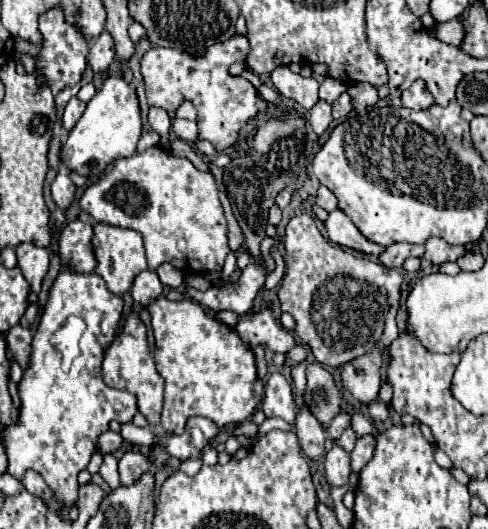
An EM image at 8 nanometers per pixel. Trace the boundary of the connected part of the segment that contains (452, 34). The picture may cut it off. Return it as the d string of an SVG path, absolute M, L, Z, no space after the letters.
M454 18L454 20L448 20L448 22L442 22L442 24L436 24L432 28L432 34L446 42L446 44L452 44L452 46L458 46L464 42L464 26L462 26L462 20L460 18Z

